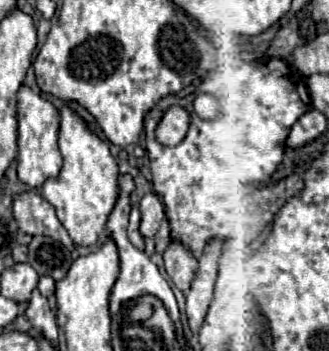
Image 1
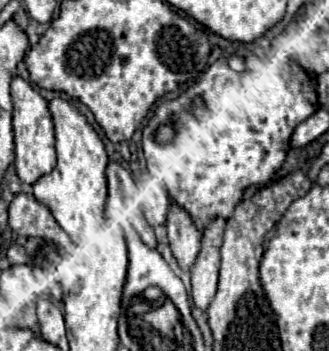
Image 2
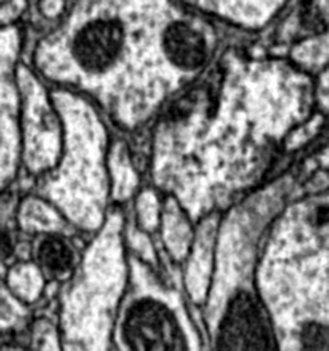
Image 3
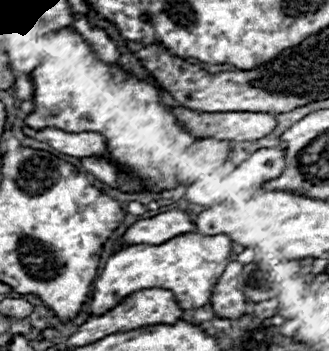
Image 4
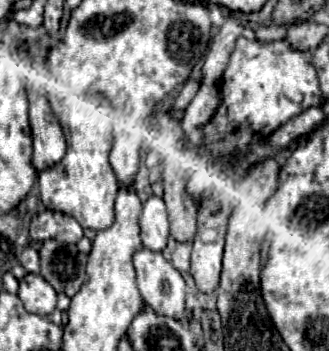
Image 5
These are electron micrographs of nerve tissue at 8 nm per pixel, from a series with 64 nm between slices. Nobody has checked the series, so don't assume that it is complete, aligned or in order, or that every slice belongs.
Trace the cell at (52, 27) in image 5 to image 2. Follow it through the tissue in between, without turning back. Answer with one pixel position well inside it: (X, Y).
(41, 5)

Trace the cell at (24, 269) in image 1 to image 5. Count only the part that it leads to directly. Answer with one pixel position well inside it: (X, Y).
(39, 297)

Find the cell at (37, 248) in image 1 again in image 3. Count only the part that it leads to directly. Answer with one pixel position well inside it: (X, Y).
(57, 257)

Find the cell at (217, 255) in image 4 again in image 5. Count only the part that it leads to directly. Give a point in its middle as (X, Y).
(84, 185)

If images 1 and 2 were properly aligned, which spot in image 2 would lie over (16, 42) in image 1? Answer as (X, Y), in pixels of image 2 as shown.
(10, 40)

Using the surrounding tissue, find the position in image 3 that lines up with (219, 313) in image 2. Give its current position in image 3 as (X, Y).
(213, 318)

